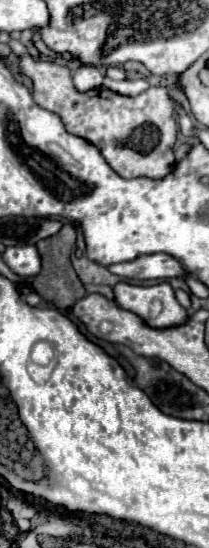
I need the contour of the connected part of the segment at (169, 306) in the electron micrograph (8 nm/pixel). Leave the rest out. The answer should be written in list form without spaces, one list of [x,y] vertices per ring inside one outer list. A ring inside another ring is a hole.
[[[166,281],[148,287],[118,283],[114,287],[114,295],[122,309],[136,313],[156,329],[182,325],[188,319],[188,311],[176,301],[174,291]]]

